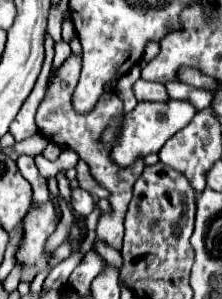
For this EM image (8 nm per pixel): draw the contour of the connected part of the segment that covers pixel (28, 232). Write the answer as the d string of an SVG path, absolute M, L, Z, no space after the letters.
M44 204L40 208L32 208L24 220L24 242L16 254L16 260L24 264L24 268L32 274L46 268L48 254L44 254L44 242L54 232L56 218L52 204Z

